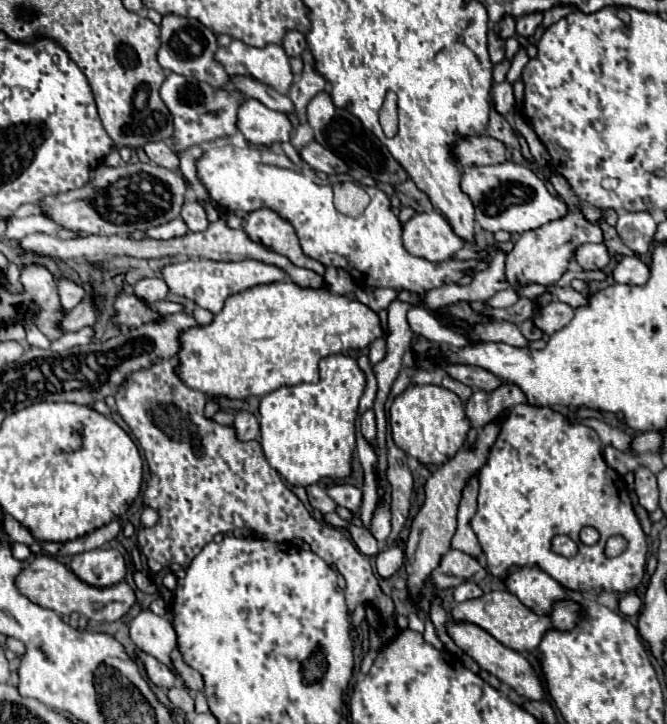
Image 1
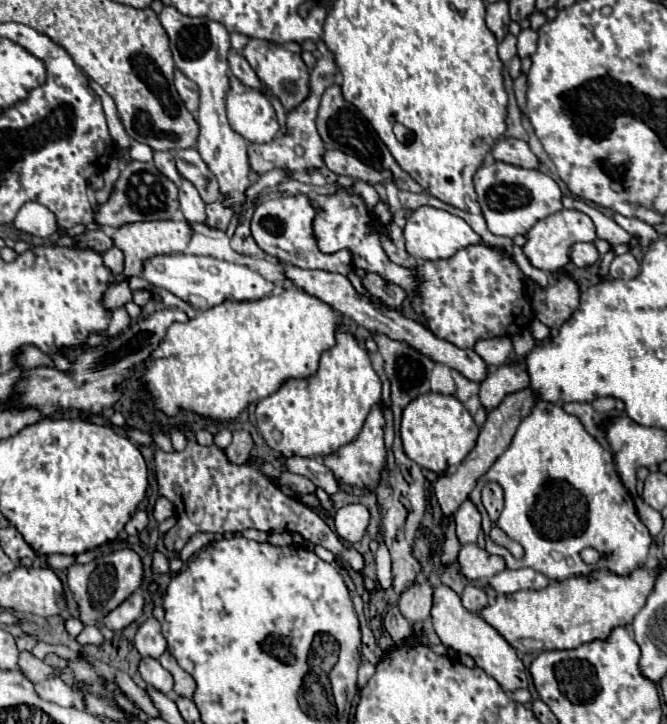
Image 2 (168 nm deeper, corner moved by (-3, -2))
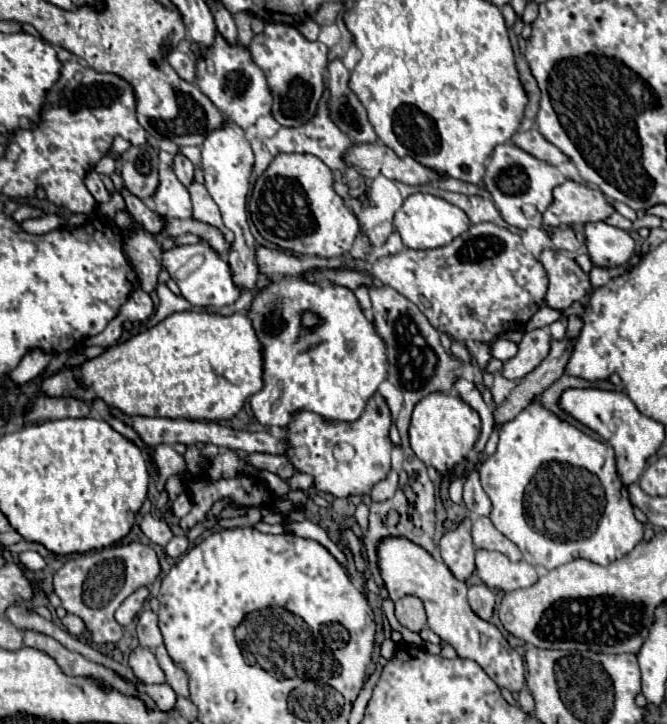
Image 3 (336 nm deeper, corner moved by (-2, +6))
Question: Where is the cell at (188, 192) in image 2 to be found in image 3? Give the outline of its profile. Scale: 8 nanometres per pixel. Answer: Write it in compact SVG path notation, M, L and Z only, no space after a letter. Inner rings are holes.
M177 152L177 154L173 156L173 170L175 170L177 178L179 178L185 186L189 186L189 184L193 182L195 166L193 166L193 164L191 164L191 160L189 160L187 156L183 156L181 152Z

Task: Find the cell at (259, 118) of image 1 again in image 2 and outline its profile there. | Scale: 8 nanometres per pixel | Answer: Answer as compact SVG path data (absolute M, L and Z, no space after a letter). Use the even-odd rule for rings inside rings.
M230 76L226 108L230 126L244 140L264 144L276 138L278 120L270 100L260 90L252 90L240 84L240 80L236 80L234 76Z

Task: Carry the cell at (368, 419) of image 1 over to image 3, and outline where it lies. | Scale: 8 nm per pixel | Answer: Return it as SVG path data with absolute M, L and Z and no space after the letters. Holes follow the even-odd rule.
M375 392L369 398L365 412L353 424L335 420L325 422L315 412L295 412L293 420L285 426L289 444L285 456L297 468L297 472L311 474L313 486L321 492L329 492L335 498L371 494L373 486L381 482L391 470L391 450L393 450L393 444L389 440L391 420L393 420L391 410L379 392ZM341 440L355 448L355 456L349 462L339 462L333 456L333 444Z

